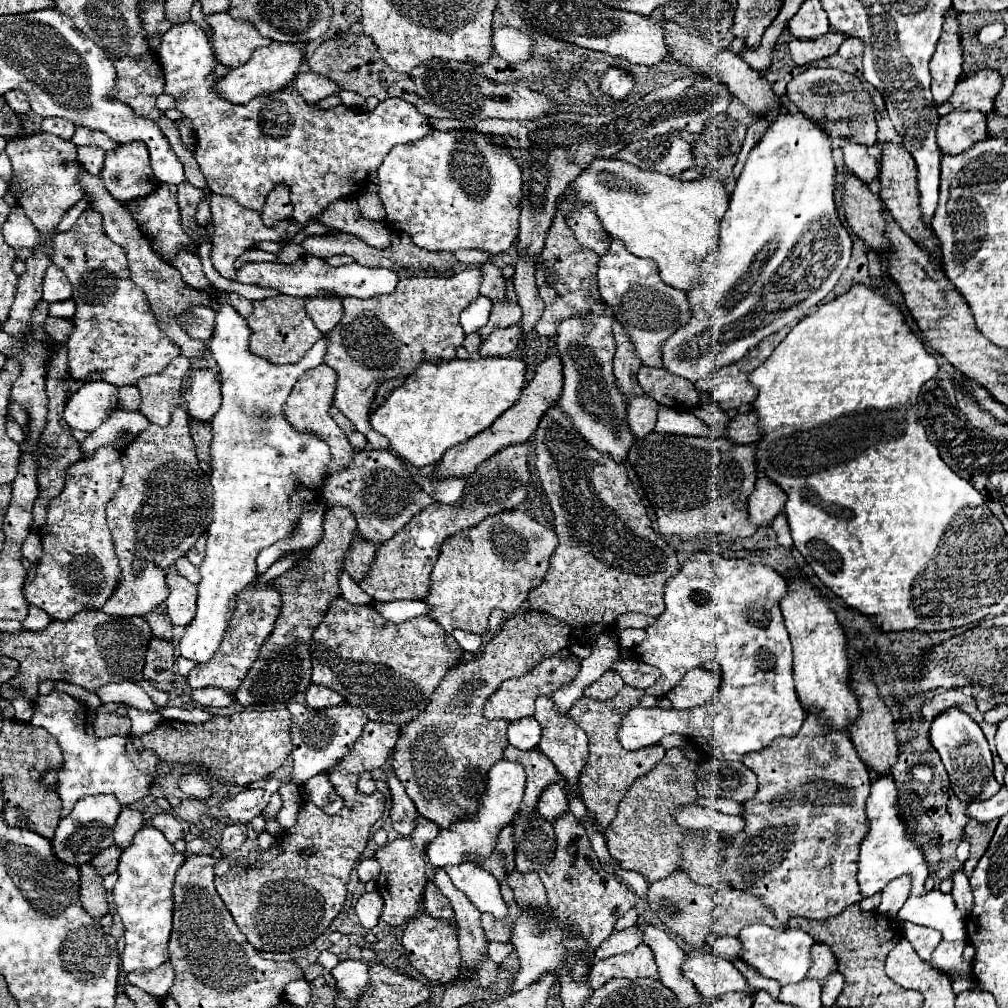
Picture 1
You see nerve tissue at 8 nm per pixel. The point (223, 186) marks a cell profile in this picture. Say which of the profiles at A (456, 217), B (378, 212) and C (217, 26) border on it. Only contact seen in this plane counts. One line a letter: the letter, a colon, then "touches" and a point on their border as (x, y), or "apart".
A: touches (402, 143)
B: touches (362, 191)
C: touches (211, 49)

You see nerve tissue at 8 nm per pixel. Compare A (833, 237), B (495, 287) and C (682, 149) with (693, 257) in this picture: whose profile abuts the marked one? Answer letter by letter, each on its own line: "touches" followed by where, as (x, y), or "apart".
A: touches (715, 250)
B: apart
C: touches (644, 169)

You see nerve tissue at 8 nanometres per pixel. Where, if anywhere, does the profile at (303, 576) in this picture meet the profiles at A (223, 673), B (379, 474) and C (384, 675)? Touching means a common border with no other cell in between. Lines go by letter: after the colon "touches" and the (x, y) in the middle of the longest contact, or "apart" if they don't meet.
A: touches (265, 638)
B: touches (350, 512)
C: touches (312, 637)

